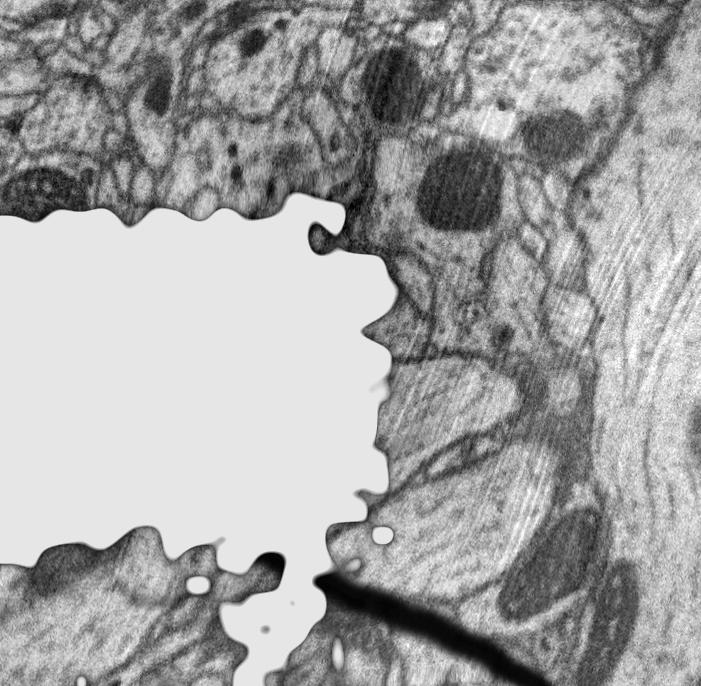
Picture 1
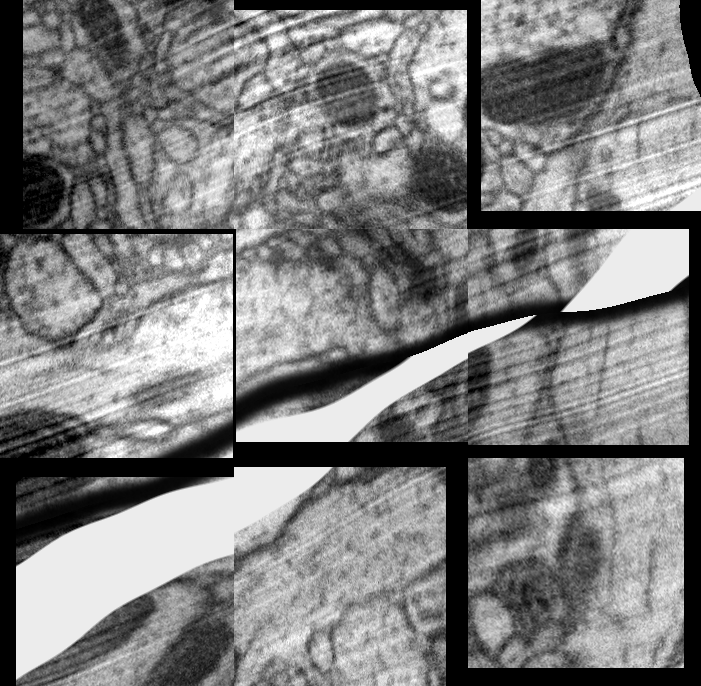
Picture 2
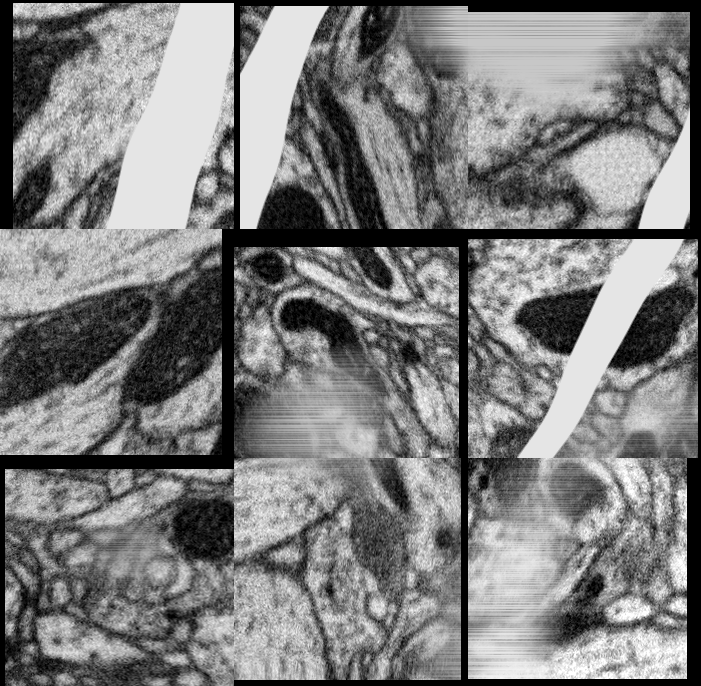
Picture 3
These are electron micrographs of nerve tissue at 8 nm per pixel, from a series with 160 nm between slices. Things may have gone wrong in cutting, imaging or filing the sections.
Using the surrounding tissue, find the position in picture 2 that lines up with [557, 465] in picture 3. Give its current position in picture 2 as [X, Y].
[34, 279]

